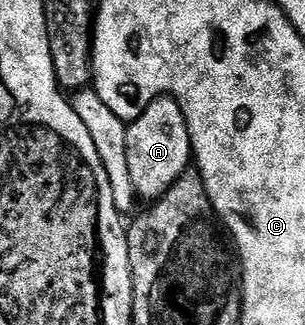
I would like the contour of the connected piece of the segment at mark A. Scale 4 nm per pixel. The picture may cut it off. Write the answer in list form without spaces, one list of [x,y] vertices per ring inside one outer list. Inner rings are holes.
[[[159,96],[149,106],[142,108],[138,118],[126,128],[127,167],[132,179],[137,179],[138,187],[150,187],[154,192],[163,193],[163,187],[169,180],[177,181],[180,172],[193,157],[187,119],[179,103],[170,96]]]

